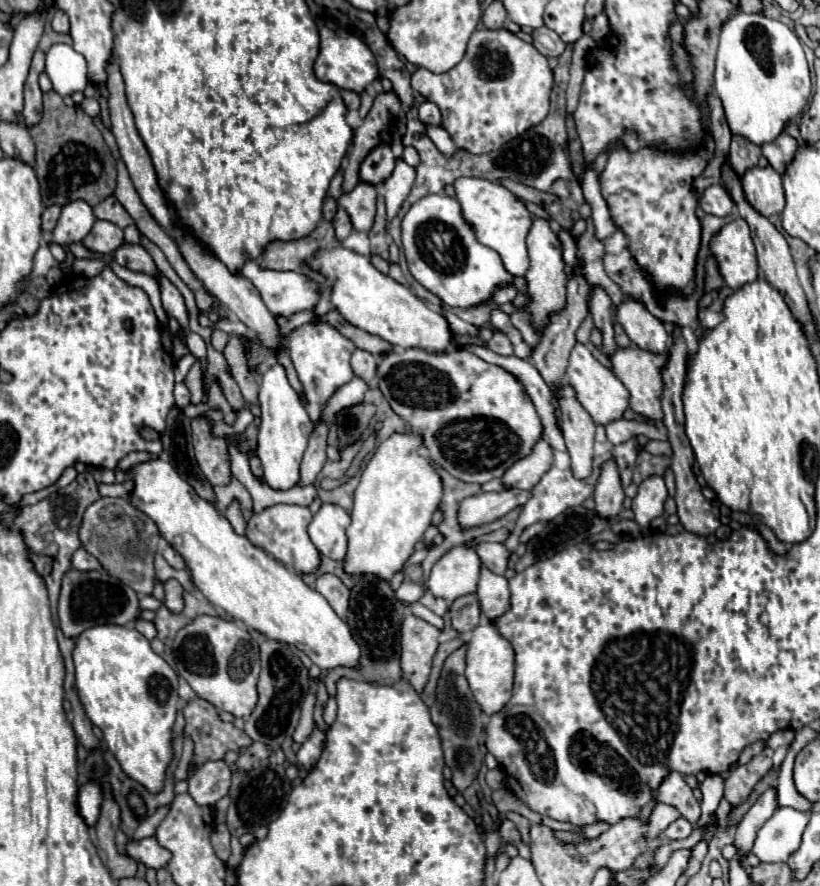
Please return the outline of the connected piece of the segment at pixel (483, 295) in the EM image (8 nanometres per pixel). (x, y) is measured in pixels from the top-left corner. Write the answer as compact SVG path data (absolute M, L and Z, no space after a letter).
M446 193L426 195L410 207L402 219L402 243L412 277L448 307L478 307L500 285L512 281L512 275L504 271L500 255L478 243L472 227L460 215L460 203Z

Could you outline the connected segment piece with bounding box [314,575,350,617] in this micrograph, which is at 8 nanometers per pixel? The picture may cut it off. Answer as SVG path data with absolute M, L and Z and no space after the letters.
M322 575L318 577L314 589L330 603L330 607L340 615L346 617L348 613L348 601L350 601L350 591L342 585L342 581L334 575Z

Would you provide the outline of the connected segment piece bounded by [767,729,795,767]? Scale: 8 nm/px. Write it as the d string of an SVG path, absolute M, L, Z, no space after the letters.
M784 729L772 734L767 740L767 746L774 750L773 767L780 766L795 737L795 731Z

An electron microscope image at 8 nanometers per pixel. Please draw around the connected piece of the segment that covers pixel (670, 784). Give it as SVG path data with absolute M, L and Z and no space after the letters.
M670 773L664 783L658 789L658 801L672 805L680 811L680 815L684 819L688 819L690 823L696 823L700 819L700 803L694 799L692 789L688 787L688 783L684 781L684 775L680 773Z

